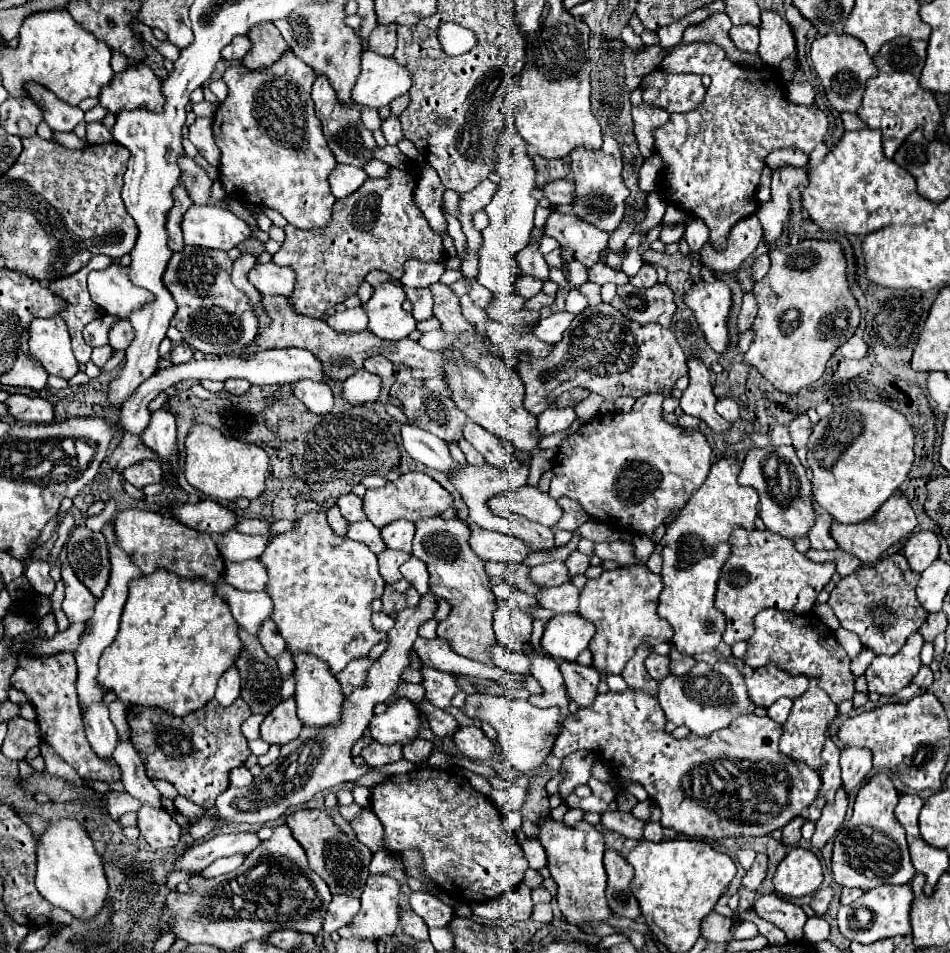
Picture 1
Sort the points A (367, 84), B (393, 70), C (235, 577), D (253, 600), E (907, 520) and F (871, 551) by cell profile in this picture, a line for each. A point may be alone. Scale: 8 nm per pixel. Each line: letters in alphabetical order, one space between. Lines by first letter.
A B
C
D
E F

